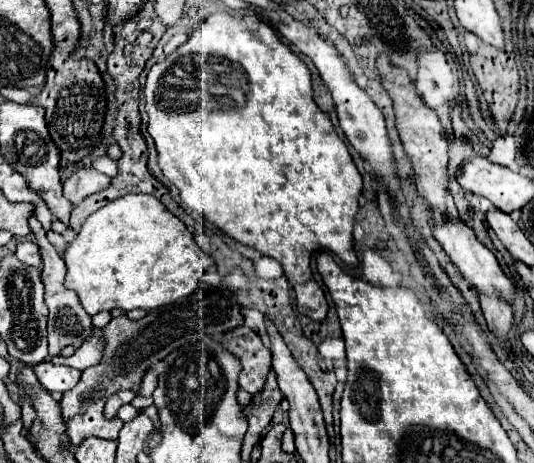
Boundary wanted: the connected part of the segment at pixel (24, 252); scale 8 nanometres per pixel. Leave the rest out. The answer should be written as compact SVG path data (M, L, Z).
M20 241L18 249L16 249L16 257L30 267L38 267L40 265L40 253L38 253L38 245L30 243L30 241Z

